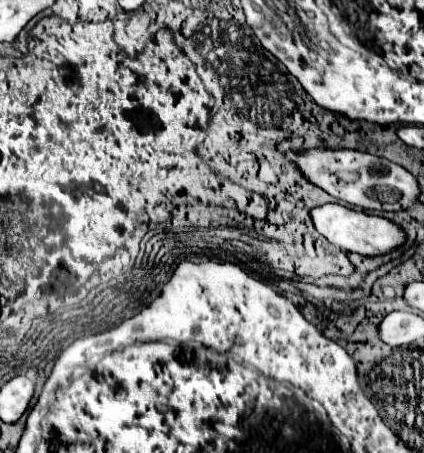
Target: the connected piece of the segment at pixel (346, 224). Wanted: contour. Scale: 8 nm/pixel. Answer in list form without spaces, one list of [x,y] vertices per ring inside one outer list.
[[[324,204],[324,206],[312,208],[310,218],[312,218],[316,230],[330,244],[334,244],[346,252],[356,252],[362,256],[378,256],[378,254],[386,254],[404,244],[404,232],[398,224],[394,224],[386,218],[380,218],[380,216],[366,214],[362,210],[346,208],[342,204]]]

